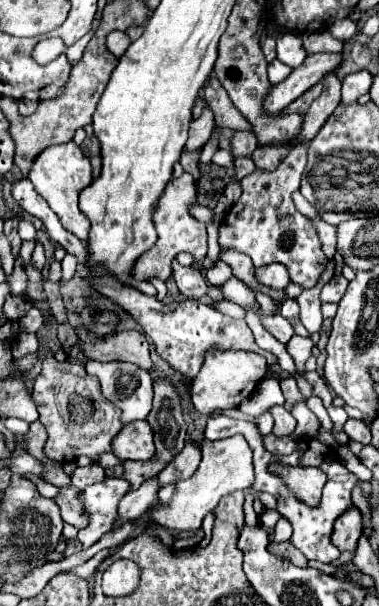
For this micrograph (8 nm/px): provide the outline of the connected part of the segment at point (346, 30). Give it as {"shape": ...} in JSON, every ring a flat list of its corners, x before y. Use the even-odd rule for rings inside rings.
{"shape":[[343,18,343,20,337,20,333,22,333,26,329,28,329,32,341,40,349,40,351,36,357,34,357,24,351,22,349,18]]}

